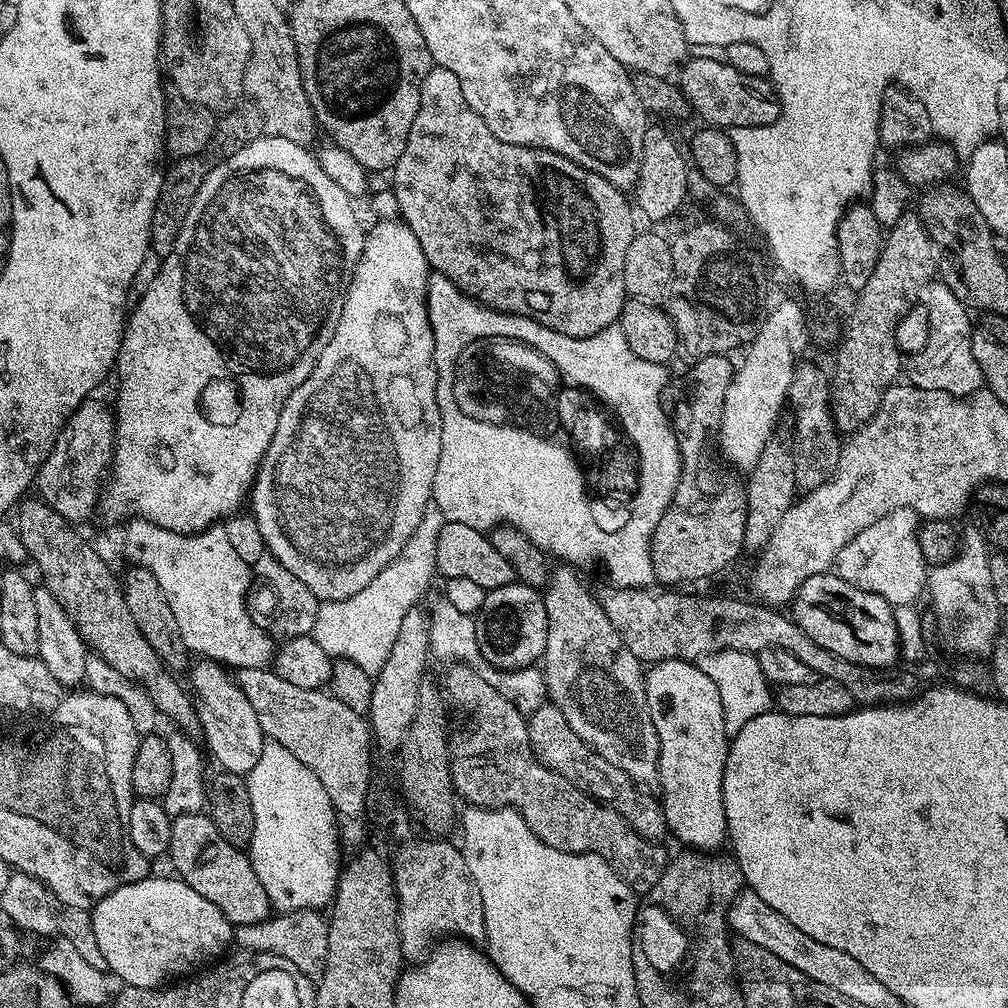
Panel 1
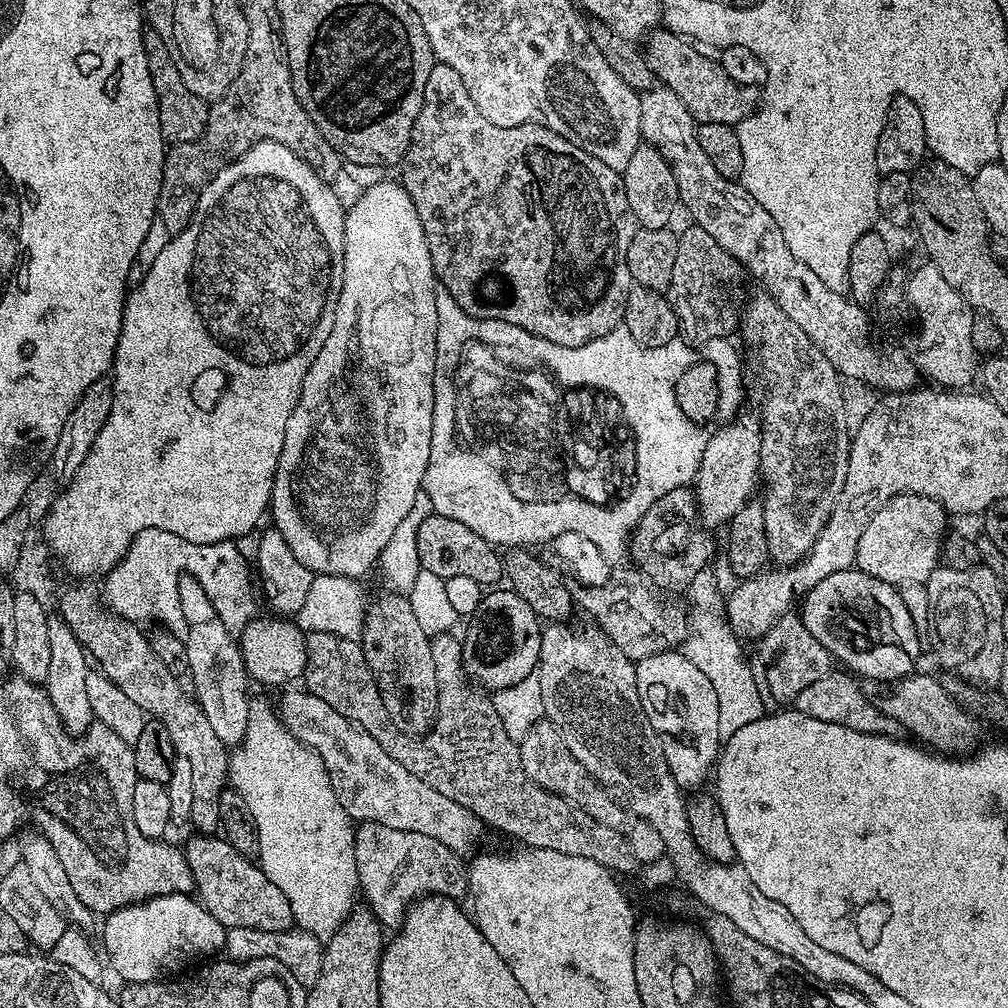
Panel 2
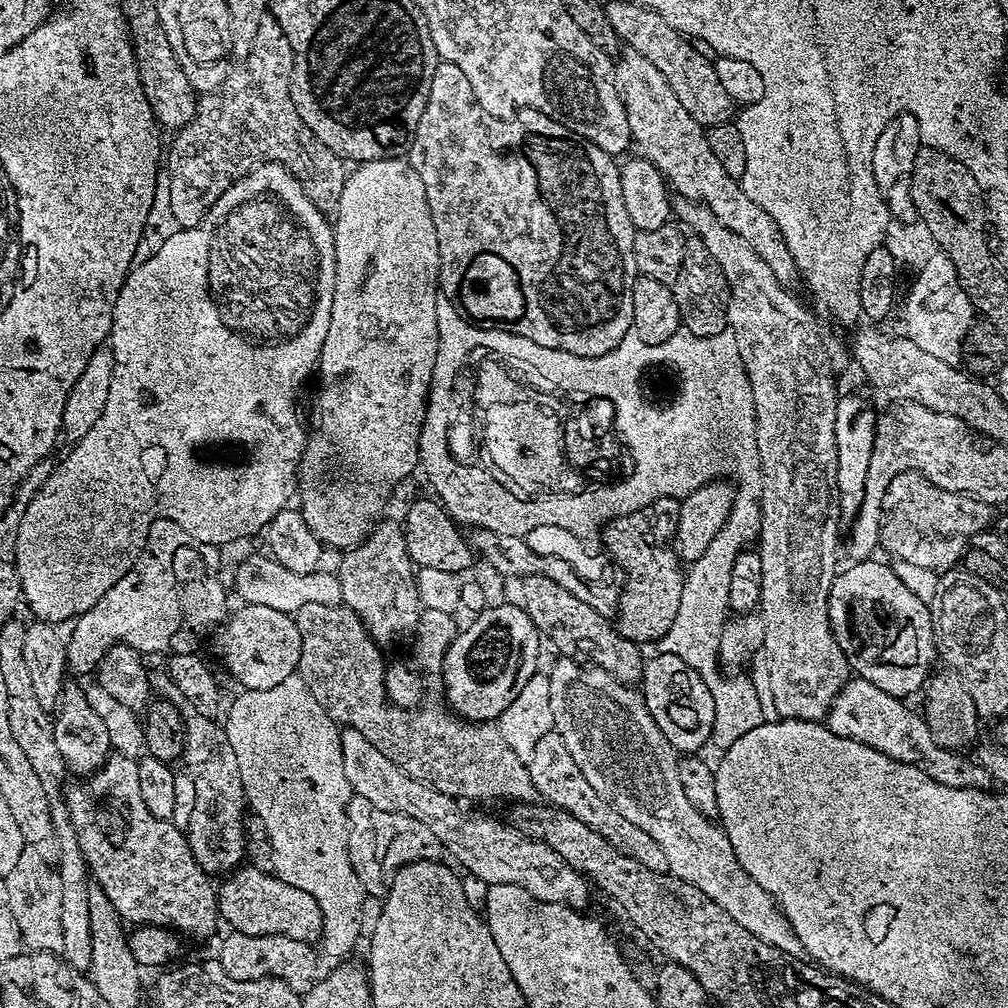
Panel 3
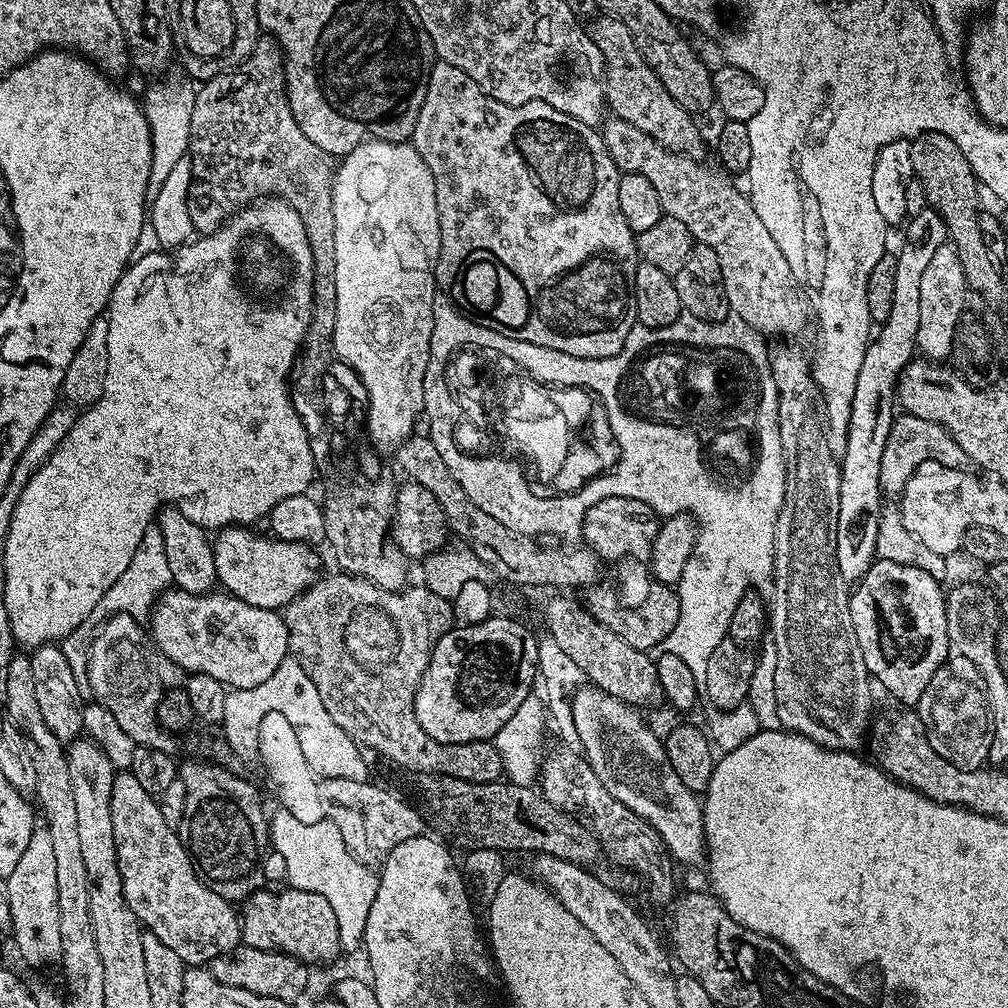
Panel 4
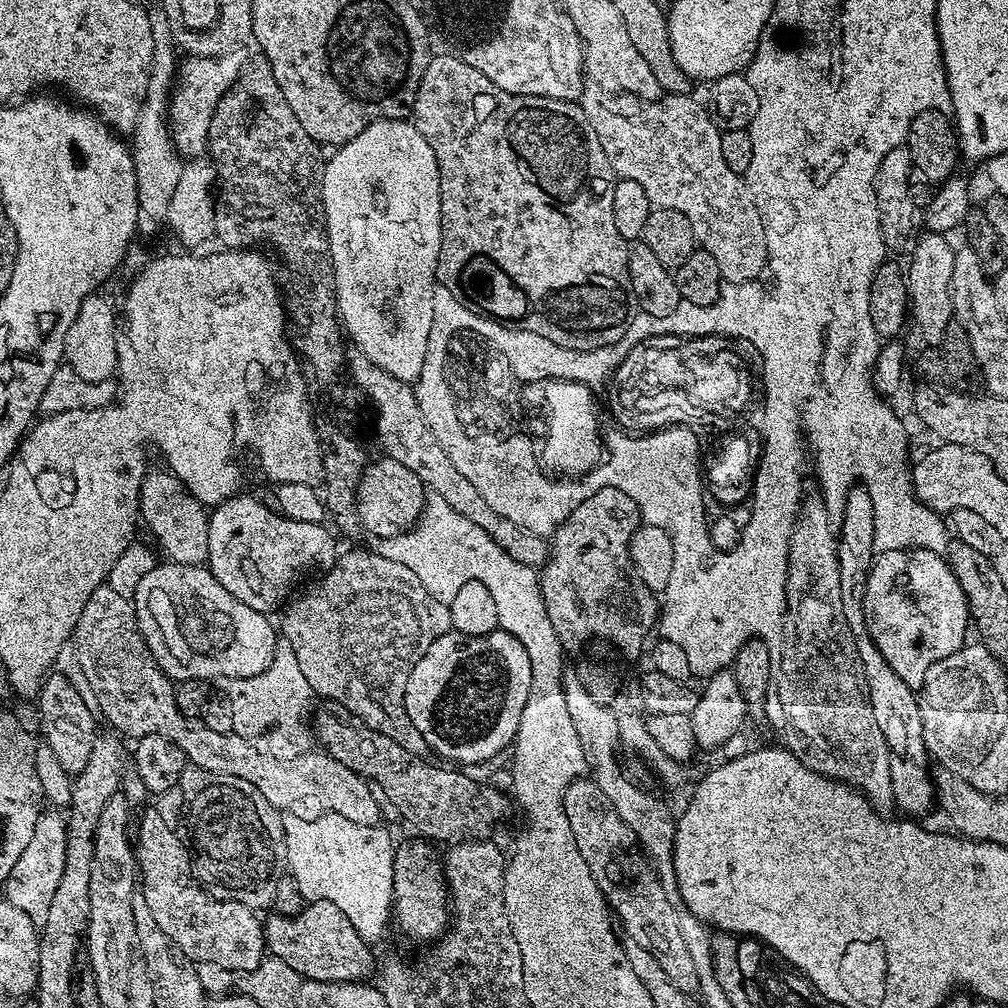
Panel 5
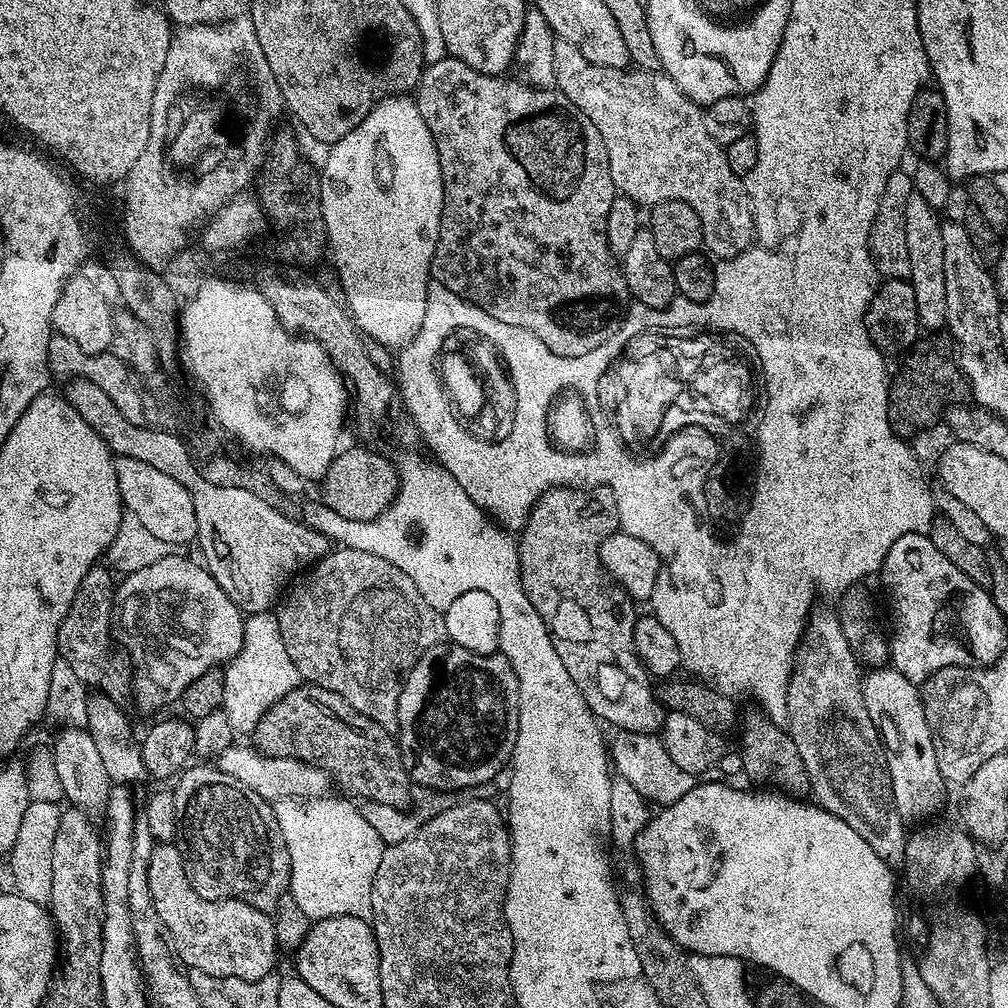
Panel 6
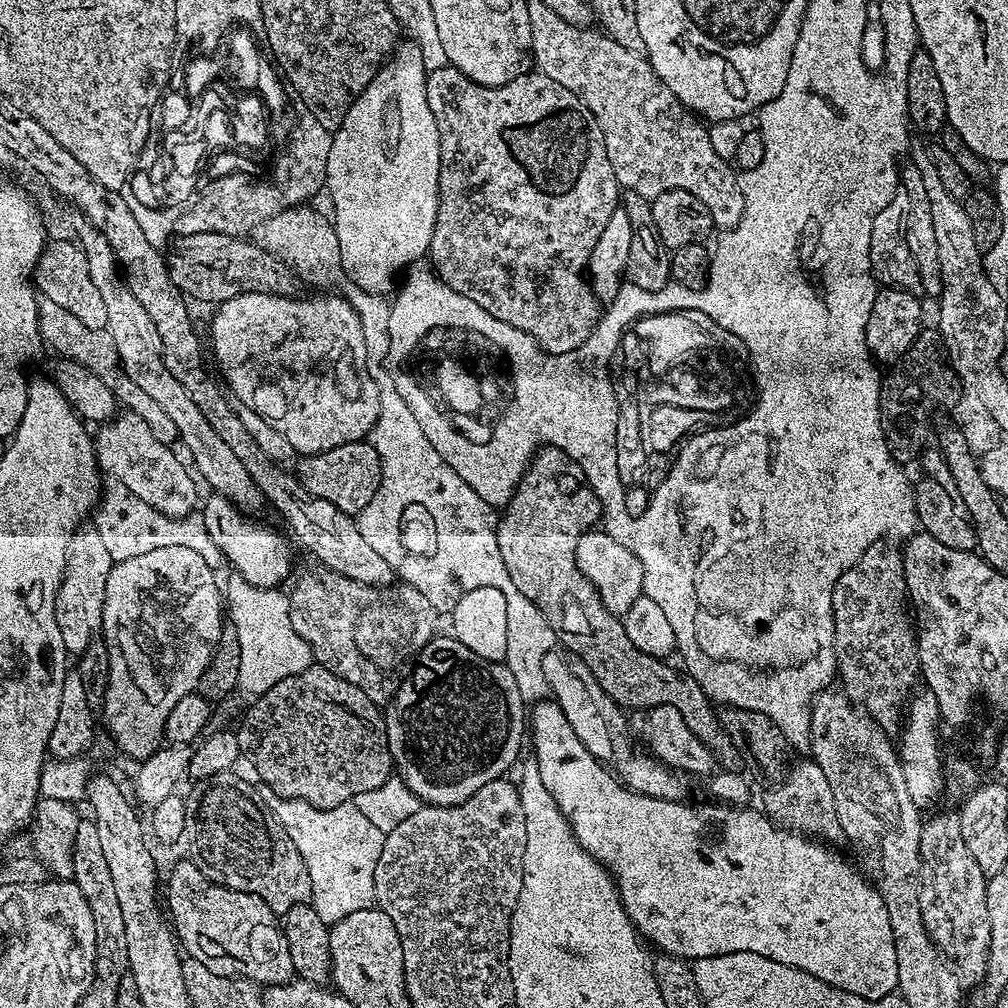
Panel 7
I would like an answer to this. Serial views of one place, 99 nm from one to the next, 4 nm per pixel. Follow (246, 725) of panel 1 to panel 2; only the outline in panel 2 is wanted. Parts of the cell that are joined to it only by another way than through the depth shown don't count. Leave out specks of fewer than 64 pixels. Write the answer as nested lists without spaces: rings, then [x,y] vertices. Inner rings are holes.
[[[182,575],[178,582],[178,595],[181,598],[182,613],[188,623],[186,637],[188,672],[196,686],[195,695],[198,697],[200,709],[206,714],[214,734],[218,734],[218,738],[222,738],[224,744],[238,746],[246,734],[250,707],[250,699],[248,700],[250,677],[244,665],[244,655],[240,652],[240,645],[234,639],[233,633],[224,625],[206,590],[195,576]]]

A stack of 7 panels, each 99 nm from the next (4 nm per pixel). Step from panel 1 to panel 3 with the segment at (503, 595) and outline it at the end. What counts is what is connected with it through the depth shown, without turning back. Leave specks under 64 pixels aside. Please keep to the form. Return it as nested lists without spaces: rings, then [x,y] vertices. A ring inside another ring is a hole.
[[[519,603],[494,604],[485,607],[482,612],[475,613],[469,619],[472,621],[469,622],[465,632],[464,629],[457,631],[454,642],[444,655],[442,683],[447,707],[451,711],[456,711],[455,715],[459,719],[469,722],[498,721],[503,711],[518,698],[526,682],[538,672],[536,663],[540,660],[542,637],[534,622],[530,622],[530,618]]]

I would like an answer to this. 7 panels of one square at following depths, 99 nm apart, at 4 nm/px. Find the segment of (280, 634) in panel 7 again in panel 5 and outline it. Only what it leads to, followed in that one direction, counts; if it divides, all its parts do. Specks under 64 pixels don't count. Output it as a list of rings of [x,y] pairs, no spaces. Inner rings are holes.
[[[279,641],[271,665],[262,673],[246,679],[234,679],[227,683],[226,699],[233,711],[233,731],[239,736],[260,738],[266,724],[274,724],[277,736],[293,735],[294,728],[306,716],[314,693],[296,662],[290,644]]]

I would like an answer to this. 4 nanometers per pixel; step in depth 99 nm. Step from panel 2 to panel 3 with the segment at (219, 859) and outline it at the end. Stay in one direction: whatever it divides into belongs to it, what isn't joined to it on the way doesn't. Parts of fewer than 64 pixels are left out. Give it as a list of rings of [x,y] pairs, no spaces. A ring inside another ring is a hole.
[[[249,866],[237,868],[224,882],[218,888],[218,916],[223,923],[225,920],[229,924],[227,927],[231,931],[255,936],[298,938],[298,942],[319,941],[324,915],[318,902],[314,902],[306,890],[298,890],[298,886],[282,882],[275,874],[259,873]]]

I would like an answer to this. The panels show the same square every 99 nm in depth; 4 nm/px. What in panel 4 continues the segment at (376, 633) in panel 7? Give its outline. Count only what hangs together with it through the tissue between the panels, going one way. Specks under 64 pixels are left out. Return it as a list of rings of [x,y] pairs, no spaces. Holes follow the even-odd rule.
[[[333,573],[328,577],[326,575],[321,577],[315,584],[297,595],[286,605],[282,615],[287,626],[289,651],[316,686],[326,711],[336,725],[365,749],[373,748],[374,751],[381,752],[386,759],[393,760],[402,768],[410,768],[416,772],[415,774],[449,776],[479,784],[500,780],[503,764],[492,742],[475,740],[465,744],[443,744],[430,738],[430,734],[422,730],[416,717],[417,690],[430,662],[430,654],[438,641],[454,626],[453,601],[434,594],[427,586],[420,588],[408,586],[398,592],[386,590],[386,594],[390,594],[390,598],[386,598],[390,608],[390,624],[386,624],[386,630],[380,630],[380,634],[390,632],[398,636],[374,638],[374,640],[348,638],[348,580],[351,575]]]

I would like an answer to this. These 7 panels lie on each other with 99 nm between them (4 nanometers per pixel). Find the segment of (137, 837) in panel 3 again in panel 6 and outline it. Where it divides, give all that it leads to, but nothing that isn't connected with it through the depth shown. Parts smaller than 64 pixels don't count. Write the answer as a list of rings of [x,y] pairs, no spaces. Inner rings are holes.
[[[160,842],[155,845],[150,857],[148,885],[150,898],[154,898],[154,910],[158,910],[158,918],[170,926],[170,934],[174,934],[176,949],[185,969],[197,968],[206,970],[206,974],[215,976],[233,976],[243,980],[257,980],[263,976],[273,975],[276,969],[276,921],[263,908],[255,908],[244,900],[207,900],[194,890],[188,880],[186,856],[172,842]]]

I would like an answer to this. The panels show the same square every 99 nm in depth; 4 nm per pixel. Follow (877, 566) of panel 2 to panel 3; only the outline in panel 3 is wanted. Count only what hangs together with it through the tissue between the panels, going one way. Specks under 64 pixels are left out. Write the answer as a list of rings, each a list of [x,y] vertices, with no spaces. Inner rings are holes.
[[[903,472],[890,482],[884,495],[880,548],[896,560],[912,562],[914,566],[943,574],[961,563],[972,536],[985,531],[993,520],[993,505],[960,492],[942,490],[927,480],[923,472]]]

